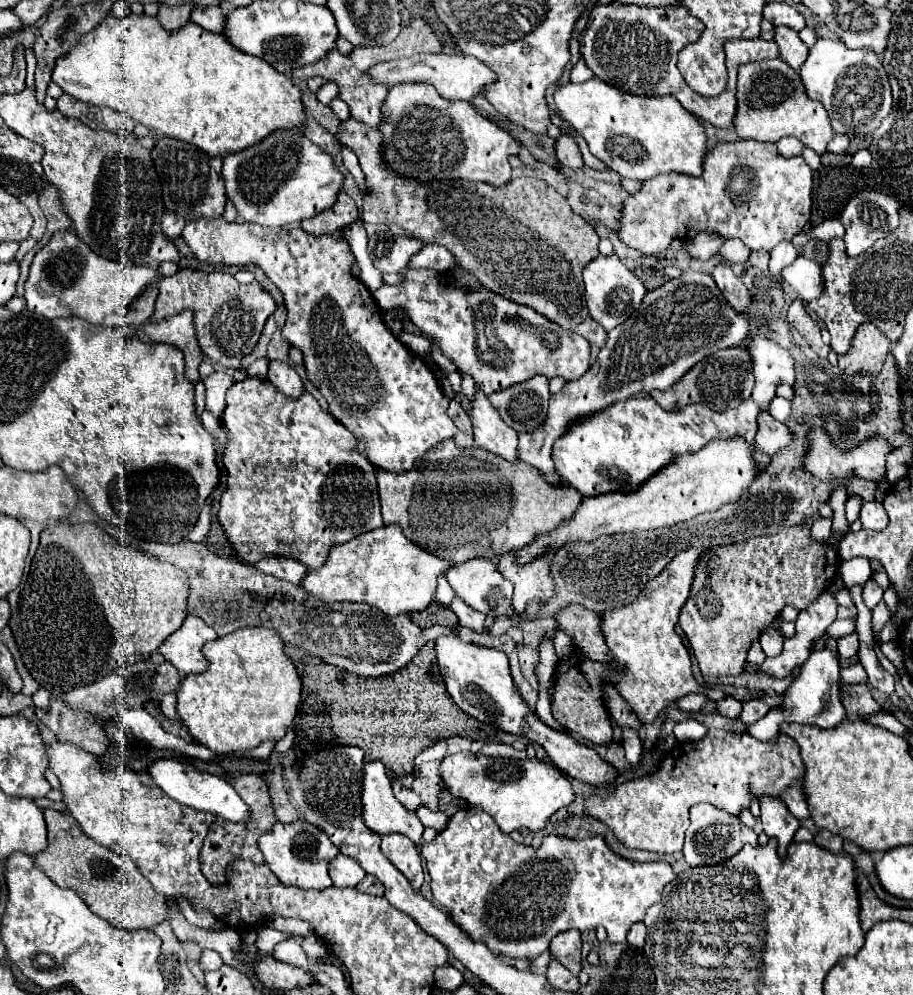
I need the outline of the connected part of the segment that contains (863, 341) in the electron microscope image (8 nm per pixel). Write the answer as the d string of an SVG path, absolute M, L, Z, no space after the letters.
M863 323L853 335L853 343L845 355L839 355L839 367L845 373L879 373L885 357L890 352L891 342L883 331L873 323Z

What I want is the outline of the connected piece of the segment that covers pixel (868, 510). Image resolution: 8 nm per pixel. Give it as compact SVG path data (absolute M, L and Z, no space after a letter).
M867 501L863 503L861 507L861 523L863 523L863 529L871 529L871 531L881 531L885 529L889 517L883 509L883 505L879 501Z

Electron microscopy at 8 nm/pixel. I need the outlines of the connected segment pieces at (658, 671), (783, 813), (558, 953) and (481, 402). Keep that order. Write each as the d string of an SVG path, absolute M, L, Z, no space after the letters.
M703 547L679 551L657 577L639 587L639 595L631 603L601 613L601 635L611 657L609 665L593 661L577 647L573 647L569 657L559 661L551 713L563 727L593 745L613 743L613 727L605 709L605 685L617 689L641 723L653 723L667 705L689 693L705 693L705 687L693 677L691 655L675 631L679 611L689 597L693 565L697 565L701 553Z
M765 795L761 797L761 823L763 831L769 837L775 837L779 841L779 851L785 855L787 845L793 841L793 835L799 827L799 821L789 813L785 801L777 795Z
M569 929L559 933L551 941L551 953L557 961L561 961L575 977L581 973L581 933L577 929Z
M479 385L471 401L471 423L475 431L475 445L487 449L507 461L517 461L517 431L511 429L501 415L487 401Z

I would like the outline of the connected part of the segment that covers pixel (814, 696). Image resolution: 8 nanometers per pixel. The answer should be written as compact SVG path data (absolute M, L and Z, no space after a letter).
M829 649L815 651L809 655L809 659L801 665L799 675L793 679L793 683L787 687L783 703L769 709L765 717L761 717L757 723L747 727L747 733L759 741L775 741L781 735L783 723L799 723L799 725L811 725L821 729L833 729L845 719L845 709L839 701L839 661L835 653Z

